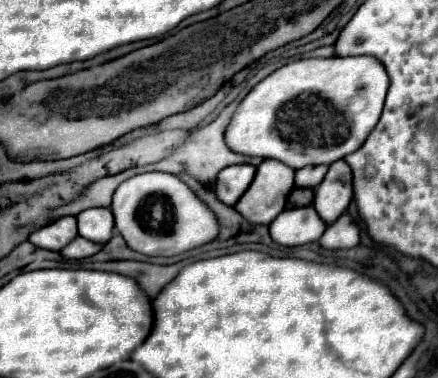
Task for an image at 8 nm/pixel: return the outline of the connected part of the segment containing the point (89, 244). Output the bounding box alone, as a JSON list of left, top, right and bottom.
[60,237,102,259]

